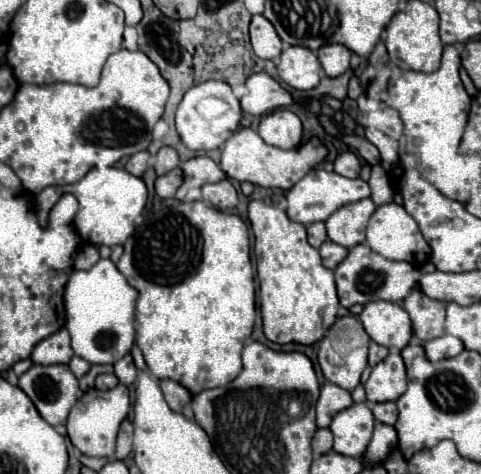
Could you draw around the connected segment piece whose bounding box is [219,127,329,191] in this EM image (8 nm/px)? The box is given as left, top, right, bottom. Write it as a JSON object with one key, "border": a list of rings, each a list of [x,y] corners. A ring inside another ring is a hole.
{"border":[[[243,127],[239,131],[235,131],[225,147],[223,147],[223,155],[221,155],[221,169],[229,179],[235,181],[249,181],[253,185],[261,185],[261,187],[271,187],[271,189],[291,189],[301,177],[305,177],[305,173],[309,173],[309,169],[317,167],[325,157],[327,157],[327,147],[317,139],[311,137],[307,143],[297,145],[297,149],[289,149],[283,151],[279,147],[267,145],[257,131]]]}

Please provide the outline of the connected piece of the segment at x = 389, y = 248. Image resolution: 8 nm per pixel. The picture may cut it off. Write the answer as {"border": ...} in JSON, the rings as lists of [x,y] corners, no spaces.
{"border":[[[385,203],[385,205],[379,205],[373,213],[373,217],[369,219],[369,225],[367,225],[367,245],[387,257],[387,259],[393,259],[393,261],[409,261],[413,265],[423,265],[425,261],[429,261],[429,255],[431,255],[431,249],[427,245],[427,241],[423,239],[419,227],[417,227],[417,221],[405,211],[403,205],[397,205],[397,203]]]}

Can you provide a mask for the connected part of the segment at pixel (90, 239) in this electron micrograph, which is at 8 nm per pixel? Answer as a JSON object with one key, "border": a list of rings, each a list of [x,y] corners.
{"border":[[[105,167],[105,169],[95,169],[89,171],[81,181],[73,185],[57,185],[57,187],[47,187],[37,195],[37,217],[39,225],[47,227],[49,225],[49,213],[53,205],[61,199],[61,195],[73,193],[79,201],[79,211],[73,219],[77,235],[91,245],[123,245],[127,237],[133,233],[133,221],[135,217],[143,211],[147,203],[147,187],[141,179],[133,177],[125,169],[119,167]]]}

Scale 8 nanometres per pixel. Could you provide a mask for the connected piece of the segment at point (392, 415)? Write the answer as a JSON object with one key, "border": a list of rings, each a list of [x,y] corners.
{"border":[[[393,401],[381,403],[381,405],[371,405],[371,411],[379,423],[395,425],[395,421],[397,421],[397,407]]]}

